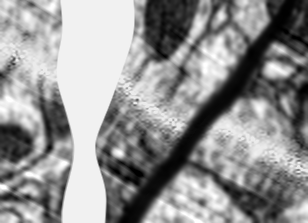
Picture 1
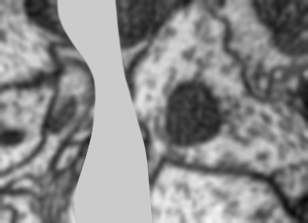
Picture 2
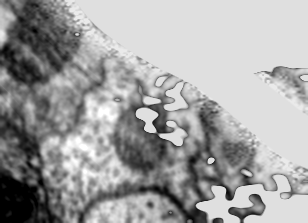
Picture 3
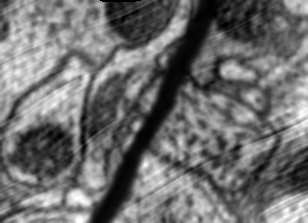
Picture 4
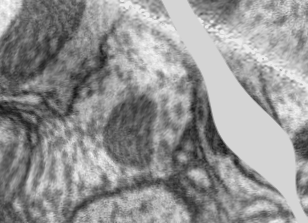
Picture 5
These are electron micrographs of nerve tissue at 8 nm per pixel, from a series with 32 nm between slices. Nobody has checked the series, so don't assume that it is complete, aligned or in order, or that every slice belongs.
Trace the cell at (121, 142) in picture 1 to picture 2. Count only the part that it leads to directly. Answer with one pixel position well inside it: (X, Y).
(67, 155)

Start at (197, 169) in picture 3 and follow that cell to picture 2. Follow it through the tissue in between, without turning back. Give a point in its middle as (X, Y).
(83, 135)

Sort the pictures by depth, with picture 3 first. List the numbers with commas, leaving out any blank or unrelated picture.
3, 2, 5, 1, 4

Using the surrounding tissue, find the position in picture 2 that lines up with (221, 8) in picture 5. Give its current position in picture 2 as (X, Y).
(38, 8)

